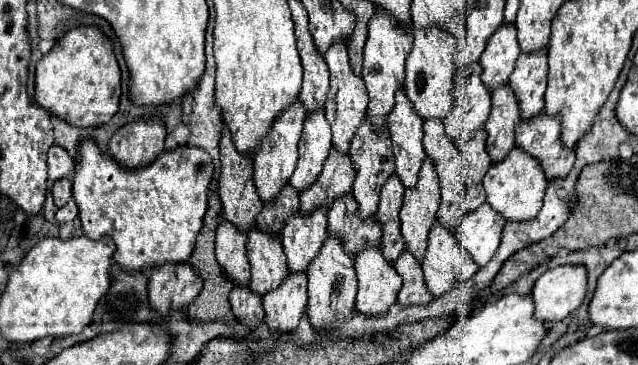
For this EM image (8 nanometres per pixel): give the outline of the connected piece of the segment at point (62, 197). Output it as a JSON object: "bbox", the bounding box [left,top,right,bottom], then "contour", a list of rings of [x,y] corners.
{"bbox":[53,177,71,207],"contour":[[[63,177],[63,179],[57,179],[55,183],[53,183],[53,199],[55,199],[55,205],[57,207],[61,207],[61,205],[65,205],[69,199],[71,199],[71,181],[67,179],[67,177]]]}

